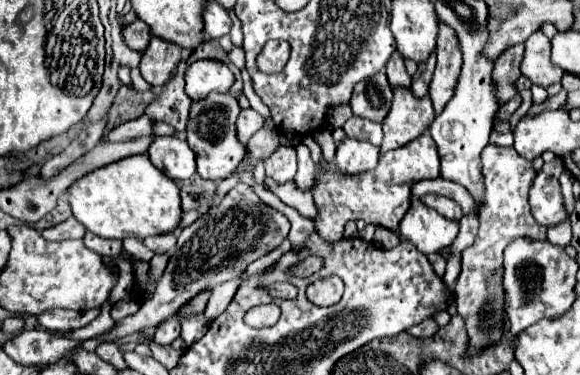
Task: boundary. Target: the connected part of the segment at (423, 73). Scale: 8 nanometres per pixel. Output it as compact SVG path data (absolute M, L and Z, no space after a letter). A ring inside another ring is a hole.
M435 53L427 59L427 65L419 65L417 73L413 75L413 85L411 91L415 97L425 97L429 93L429 83L435 71Z

